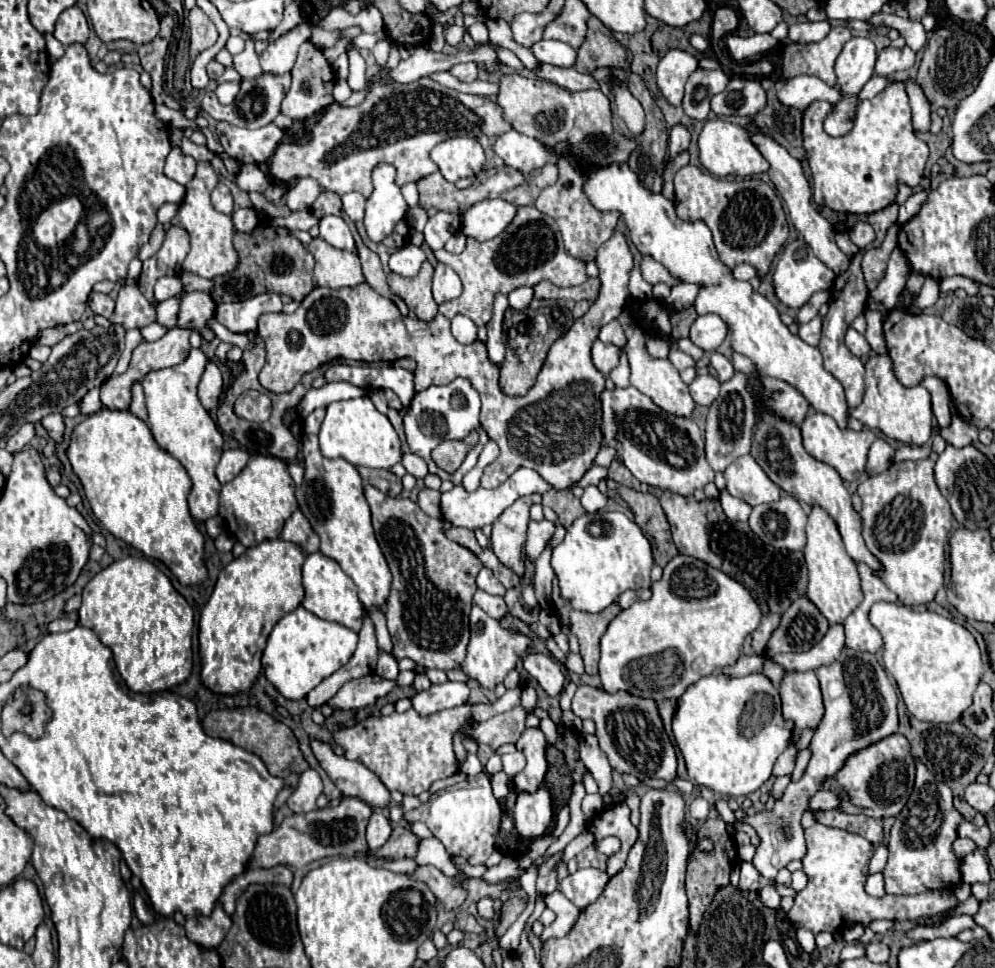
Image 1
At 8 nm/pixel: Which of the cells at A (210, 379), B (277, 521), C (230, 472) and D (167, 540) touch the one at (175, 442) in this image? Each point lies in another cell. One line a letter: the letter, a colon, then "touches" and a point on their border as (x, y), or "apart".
A: touches (197, 390)
B: touches (218, 498)
C: touches (215, 469)
D: touches (180, 463)

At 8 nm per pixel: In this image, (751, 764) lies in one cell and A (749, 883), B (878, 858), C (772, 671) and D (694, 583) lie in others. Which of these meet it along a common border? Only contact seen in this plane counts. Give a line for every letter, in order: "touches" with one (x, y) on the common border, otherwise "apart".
A: apart
B: apart
C: touches (769, 679)
D: touches (697, 681)

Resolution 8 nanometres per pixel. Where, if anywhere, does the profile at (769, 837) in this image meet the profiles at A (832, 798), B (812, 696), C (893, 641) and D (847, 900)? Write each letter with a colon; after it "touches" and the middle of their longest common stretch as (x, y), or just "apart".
A: touches (812, 797)
B: touches (822, 700)
C: touches (889, 676)
D: touches (805, 845)

